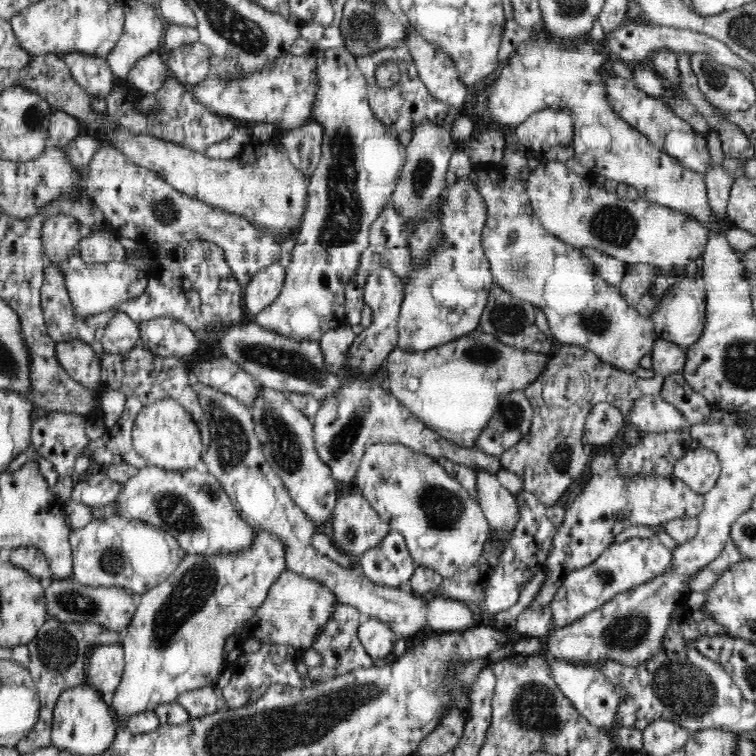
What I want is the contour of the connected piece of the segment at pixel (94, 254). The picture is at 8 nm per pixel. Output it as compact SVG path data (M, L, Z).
M96 231L87 237L81 237L78 252L87 262L124 261L126 249L120 243L120 235L113 231Z

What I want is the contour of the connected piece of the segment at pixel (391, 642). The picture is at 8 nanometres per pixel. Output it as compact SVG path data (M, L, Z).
M366 617L360 624L357 635L372 658L390 661L396 655L396 642L399 638L385 622Z

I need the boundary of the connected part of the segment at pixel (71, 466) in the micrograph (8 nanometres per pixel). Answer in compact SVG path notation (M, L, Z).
M52 411L51 415L36 420L31 426L31 444L39 456L54 464L61 476L71 476L75 470L77 457L90 442L84 427L86 420L76 413L59 413Z

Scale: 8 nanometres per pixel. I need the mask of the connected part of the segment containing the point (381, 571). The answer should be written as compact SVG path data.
M391 529L379 547L364 552L360 568L376 584L408 588L416 565L406 546L404 535Z

